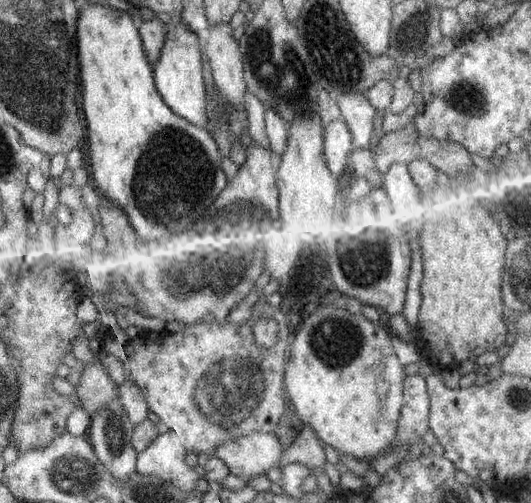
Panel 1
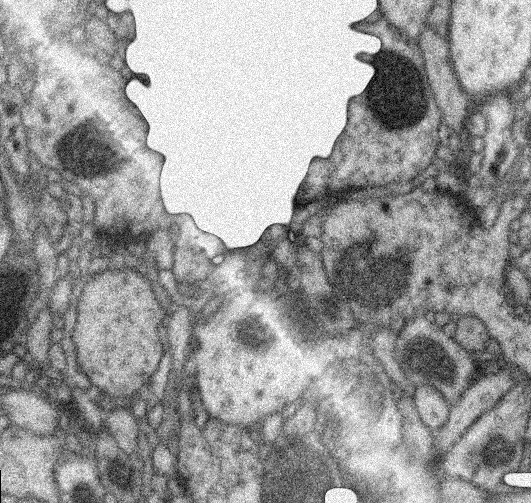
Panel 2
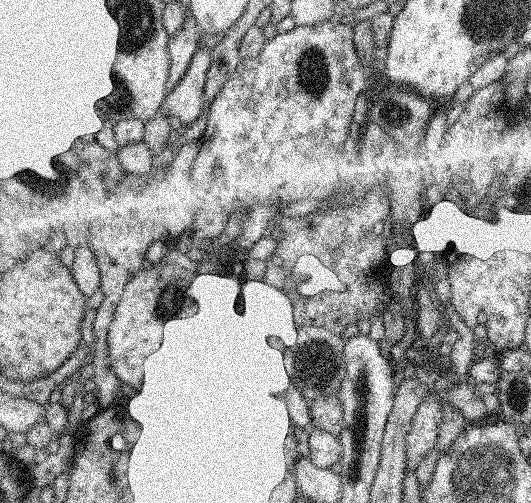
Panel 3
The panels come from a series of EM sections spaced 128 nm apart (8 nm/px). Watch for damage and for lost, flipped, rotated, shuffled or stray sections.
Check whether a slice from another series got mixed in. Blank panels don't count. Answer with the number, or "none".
none

